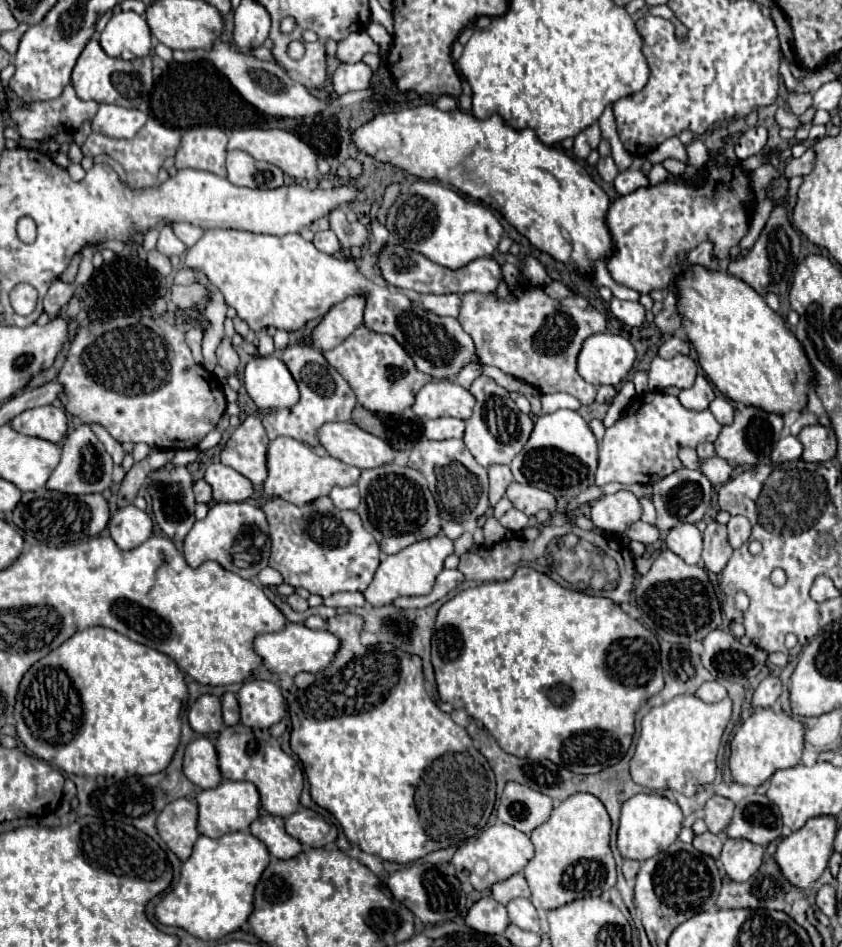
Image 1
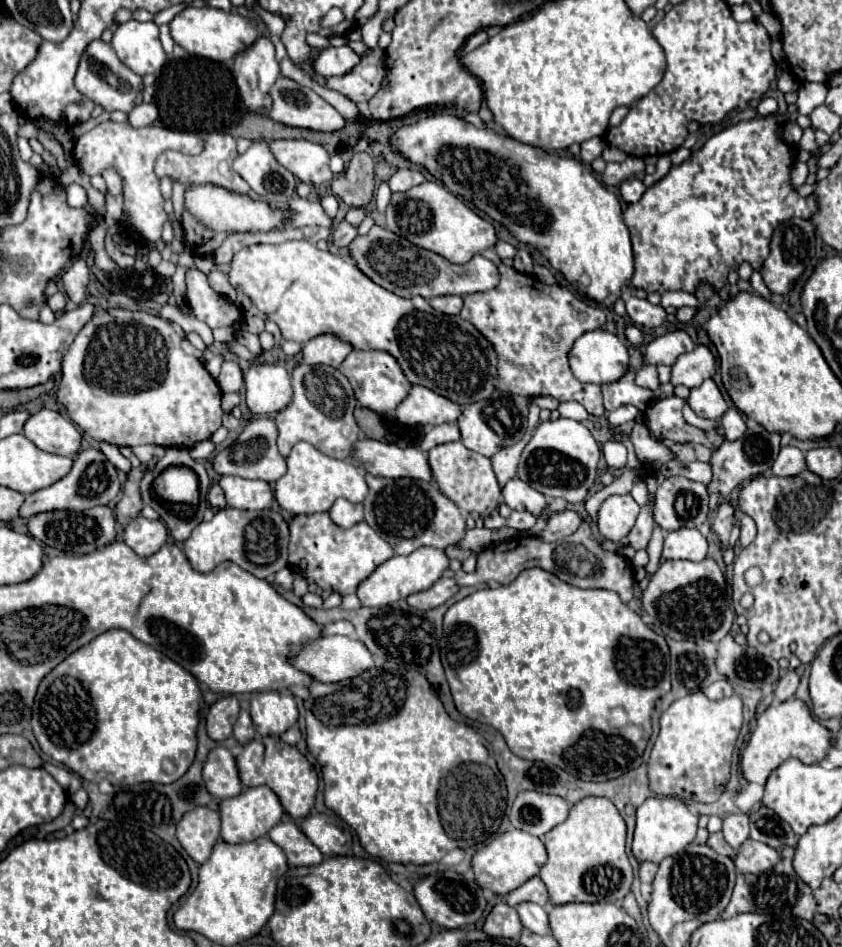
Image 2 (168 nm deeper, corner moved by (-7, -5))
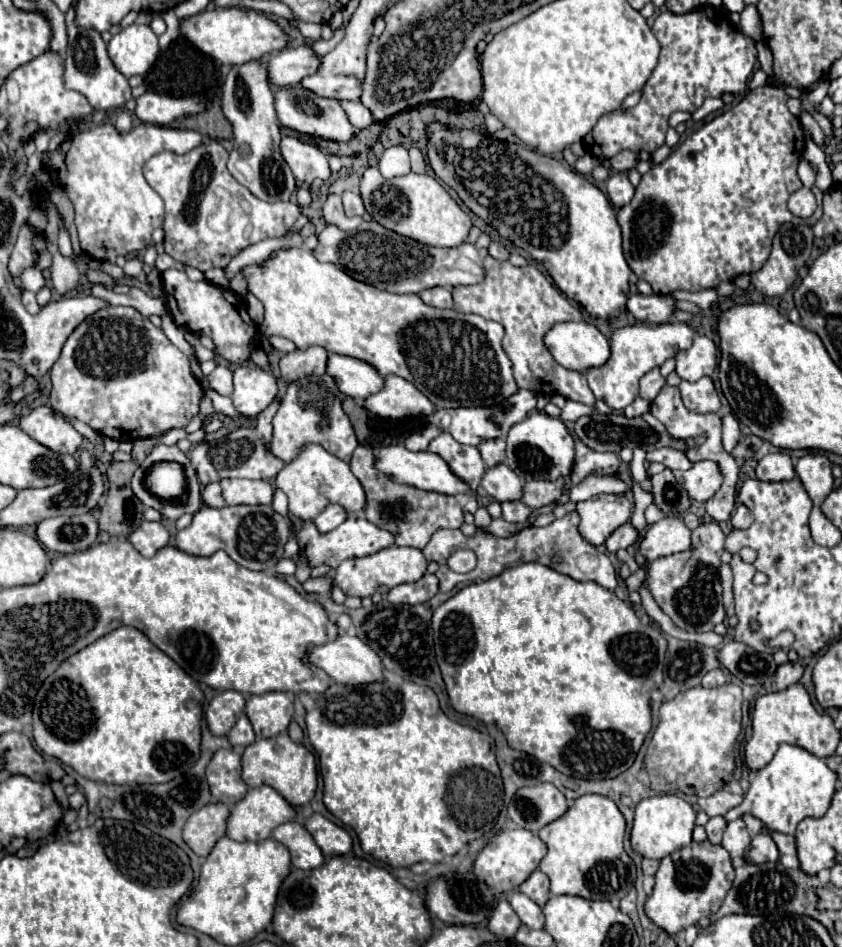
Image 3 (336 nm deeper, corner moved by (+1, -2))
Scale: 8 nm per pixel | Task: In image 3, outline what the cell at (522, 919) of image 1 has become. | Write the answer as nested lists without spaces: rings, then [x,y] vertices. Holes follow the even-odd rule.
[[[514,892],[510,896],[510,906],[514,908],[514,912],[522,920],[522,924],[526,924],[528,928],[542,928],[544,926],[542,908],[536,902],[532,902],[528,896],[524,896],[520,892]]]

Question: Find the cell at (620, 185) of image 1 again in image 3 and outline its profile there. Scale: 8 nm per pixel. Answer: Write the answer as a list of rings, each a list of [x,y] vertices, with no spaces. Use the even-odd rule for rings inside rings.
[[[614,172],[608,182],[606,182],[606,188],[608,188],[608,198],[610,202],[616,206],[616,208],[622,208],[624,204],[628,204],[634,196],[634,186],[630,184],[626,172]]]

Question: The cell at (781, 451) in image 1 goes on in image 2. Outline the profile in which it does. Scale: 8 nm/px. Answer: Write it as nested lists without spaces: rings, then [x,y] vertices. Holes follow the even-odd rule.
[[[782,447],[772,465],[772,473],[778,477],[792,477],[798,475],[802,469],[806,469],[806,461],[798,447]]]

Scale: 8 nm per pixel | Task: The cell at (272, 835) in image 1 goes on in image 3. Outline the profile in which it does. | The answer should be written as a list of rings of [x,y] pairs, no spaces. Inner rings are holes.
[[[284,822],[272,830],[272,838],[290,850],[292,866],[312,870],[324,862],[324,856],[312,836],[298,822]]]

